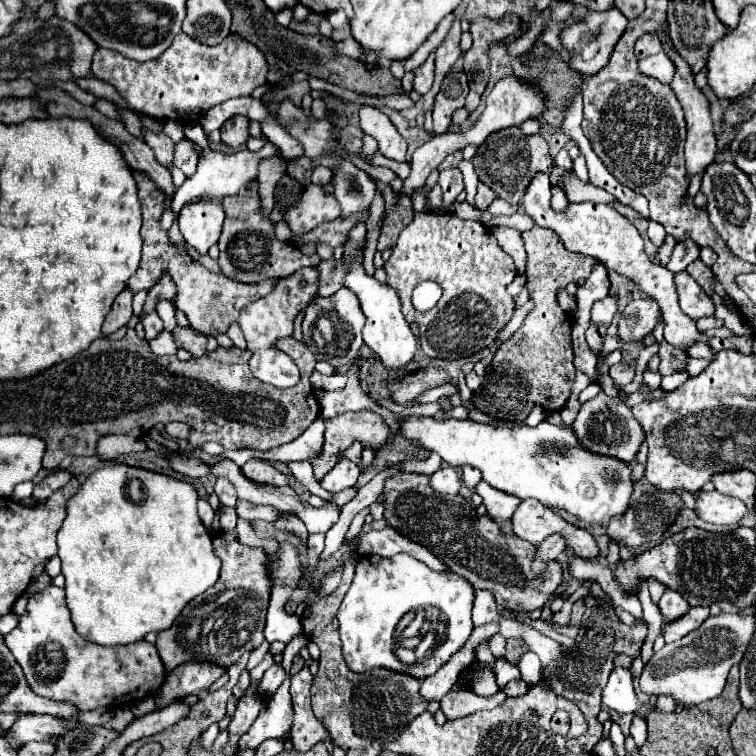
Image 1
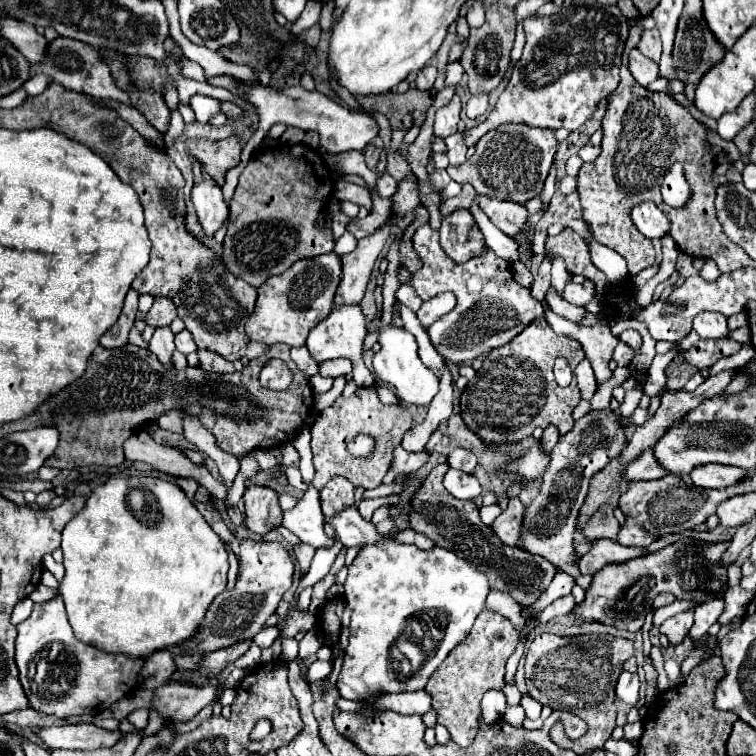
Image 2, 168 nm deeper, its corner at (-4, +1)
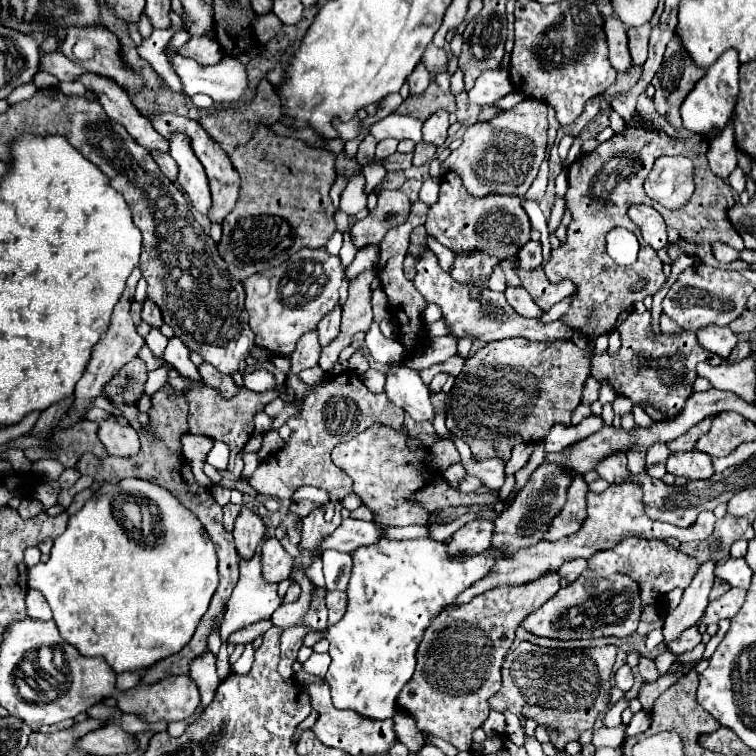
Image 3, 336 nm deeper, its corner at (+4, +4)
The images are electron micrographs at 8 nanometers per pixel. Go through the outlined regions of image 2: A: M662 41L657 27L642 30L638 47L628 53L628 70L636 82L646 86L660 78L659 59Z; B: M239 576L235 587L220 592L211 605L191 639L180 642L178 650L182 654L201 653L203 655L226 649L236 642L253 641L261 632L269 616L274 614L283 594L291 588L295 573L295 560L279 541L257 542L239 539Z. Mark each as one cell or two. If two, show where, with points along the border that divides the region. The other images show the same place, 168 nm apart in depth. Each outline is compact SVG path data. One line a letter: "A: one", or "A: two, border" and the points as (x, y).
A: two, border (638, 47), (644, 55), (658, 63)
B: one

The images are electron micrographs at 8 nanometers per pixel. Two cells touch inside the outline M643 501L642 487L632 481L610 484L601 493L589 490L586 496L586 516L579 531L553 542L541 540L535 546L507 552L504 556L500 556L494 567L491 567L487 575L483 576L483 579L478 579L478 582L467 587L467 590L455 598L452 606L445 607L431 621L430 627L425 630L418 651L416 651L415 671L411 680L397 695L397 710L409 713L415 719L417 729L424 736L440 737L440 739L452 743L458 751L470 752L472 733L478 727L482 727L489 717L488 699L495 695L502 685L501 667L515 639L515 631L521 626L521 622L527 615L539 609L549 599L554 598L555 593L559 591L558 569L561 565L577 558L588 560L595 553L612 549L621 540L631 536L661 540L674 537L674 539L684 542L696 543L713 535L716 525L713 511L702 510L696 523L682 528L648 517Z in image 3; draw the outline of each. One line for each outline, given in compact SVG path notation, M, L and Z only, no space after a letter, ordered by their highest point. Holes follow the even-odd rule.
M632 481L610 484L601 493L589 490L586 496L586 516L579 531L553 542L541 540L535 546L515 552L507 552L504 556L500 556L494 567L491 567L487 572L487 575L461 592L458 598L455 598L452 606L468 603L476 595L482 595L482 593L498 586L522 586L525 583L534 582L535 579L542 578L543 574L548 573L548 571L558 570L561 565L571 560L577 558L588 560L599 551L612 549L627 537L661 540L674 537L674 539L684 542L696 543L713 535L716 525L716 517L713 511L702 510L696 523L687 528L682 528L648 517L643 501L642 487L640 487L640 484L632 483Z
M558 570L548 571L542 578L522 586L498 586L490 591L476 595L468 603L458 606L447 606L431 621L416 651L415 671L411 680L403 686L397 695L397 710L409 713L415 719L415 725L423 735L433 735L452 743L458 751L470 752L472 733L482 727L490 709L488 699L501 687L501 667L515 639L515 631L523 619L554 598L559 591L560 575Z

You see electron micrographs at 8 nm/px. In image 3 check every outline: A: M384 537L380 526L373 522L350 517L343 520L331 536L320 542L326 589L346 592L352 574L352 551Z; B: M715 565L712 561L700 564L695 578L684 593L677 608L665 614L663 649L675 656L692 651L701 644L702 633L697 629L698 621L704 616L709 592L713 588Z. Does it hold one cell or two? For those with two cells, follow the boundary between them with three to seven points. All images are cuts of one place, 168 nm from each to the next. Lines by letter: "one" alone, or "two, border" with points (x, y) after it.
A: two, border (321, 553), (326, 549), (335, 549), (351, 554)
B: two, border (697, 626), (689, 626), (672, 639), (667, 644), (667, 648)

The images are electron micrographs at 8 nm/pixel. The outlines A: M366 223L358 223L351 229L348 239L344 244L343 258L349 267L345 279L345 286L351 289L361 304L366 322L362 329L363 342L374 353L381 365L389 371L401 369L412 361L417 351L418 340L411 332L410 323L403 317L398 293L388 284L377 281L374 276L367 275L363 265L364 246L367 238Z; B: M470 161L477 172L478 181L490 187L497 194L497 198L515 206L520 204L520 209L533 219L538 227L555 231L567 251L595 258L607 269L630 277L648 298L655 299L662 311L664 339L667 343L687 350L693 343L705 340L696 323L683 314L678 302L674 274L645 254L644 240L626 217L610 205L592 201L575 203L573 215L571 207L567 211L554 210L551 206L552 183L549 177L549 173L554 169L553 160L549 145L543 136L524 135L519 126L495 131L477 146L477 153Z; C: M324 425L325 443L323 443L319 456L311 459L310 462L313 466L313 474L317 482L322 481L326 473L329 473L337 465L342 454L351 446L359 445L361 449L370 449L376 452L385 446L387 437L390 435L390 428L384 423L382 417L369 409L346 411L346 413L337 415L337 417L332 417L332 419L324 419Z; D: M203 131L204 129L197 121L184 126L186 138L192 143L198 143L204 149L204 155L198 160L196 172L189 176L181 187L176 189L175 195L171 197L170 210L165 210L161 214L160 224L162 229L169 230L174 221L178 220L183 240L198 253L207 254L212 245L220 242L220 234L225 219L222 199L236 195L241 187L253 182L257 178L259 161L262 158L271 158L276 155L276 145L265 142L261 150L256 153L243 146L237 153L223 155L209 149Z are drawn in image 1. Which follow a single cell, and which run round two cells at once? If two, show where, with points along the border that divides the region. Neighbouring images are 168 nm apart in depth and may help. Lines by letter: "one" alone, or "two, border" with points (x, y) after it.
A: one
B: two, border (548, 175), (546, 173), (538, 173), (529, 182), (520, 203)
C: one
D: two, border (221, 200), (210, 197), (193, 199), (178, 212), (177, 219)

